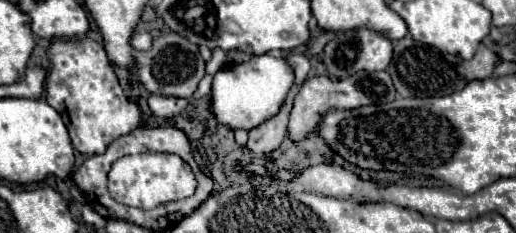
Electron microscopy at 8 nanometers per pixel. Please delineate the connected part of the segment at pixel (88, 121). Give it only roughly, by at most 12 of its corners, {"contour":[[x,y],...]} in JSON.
{"contour":[[53,43],[45,99],[77,151],[141,127],[101,43]]}

